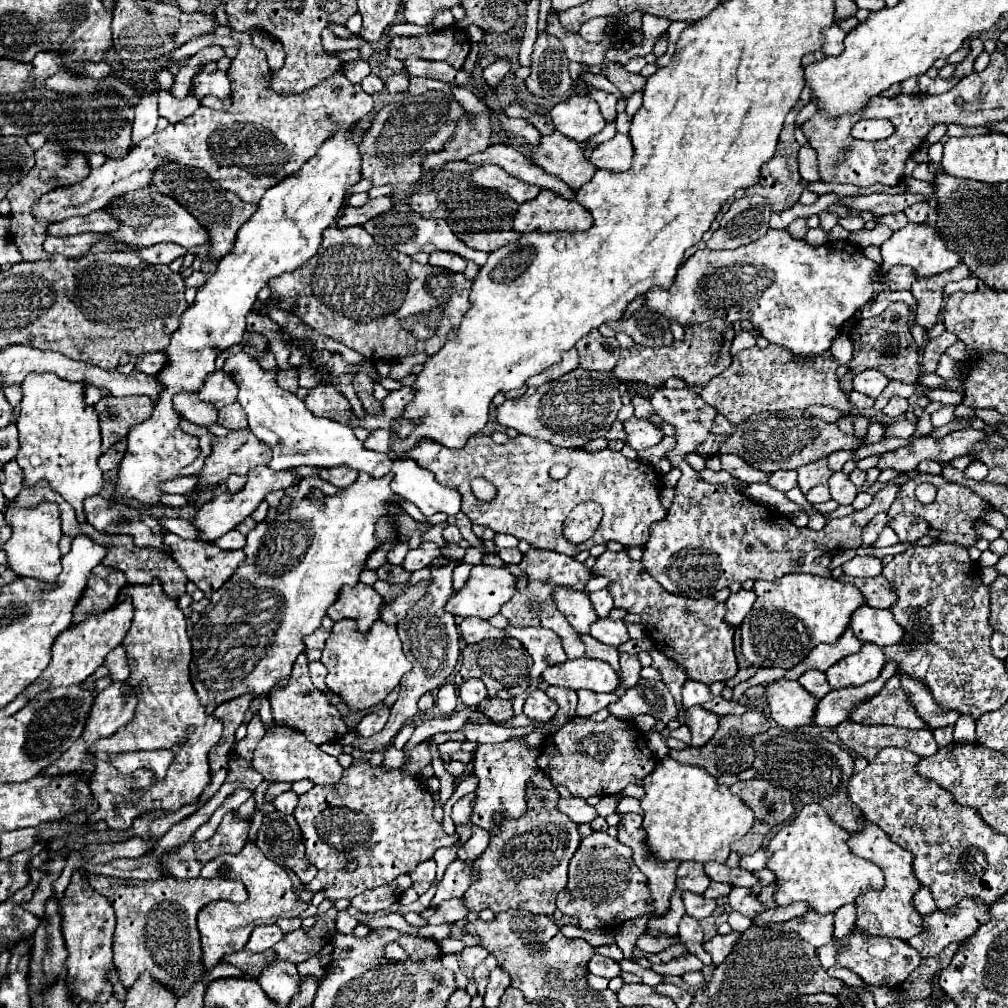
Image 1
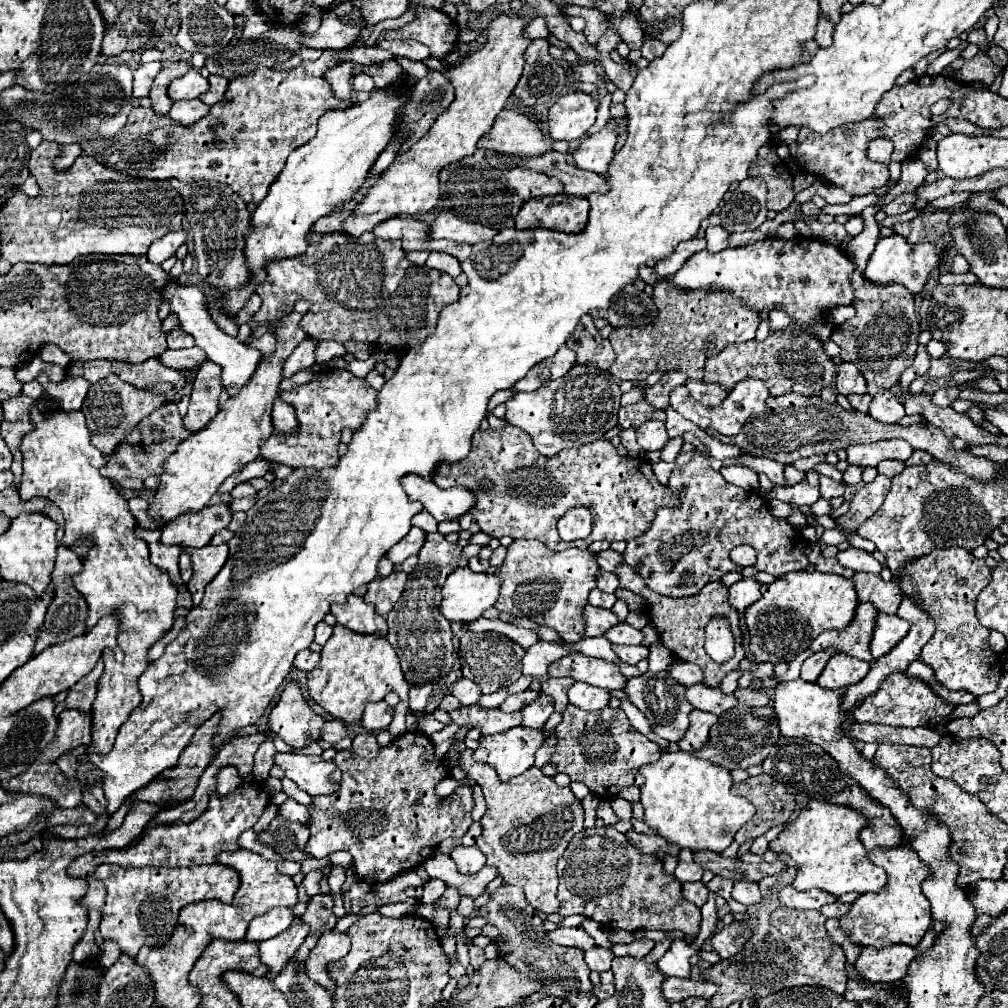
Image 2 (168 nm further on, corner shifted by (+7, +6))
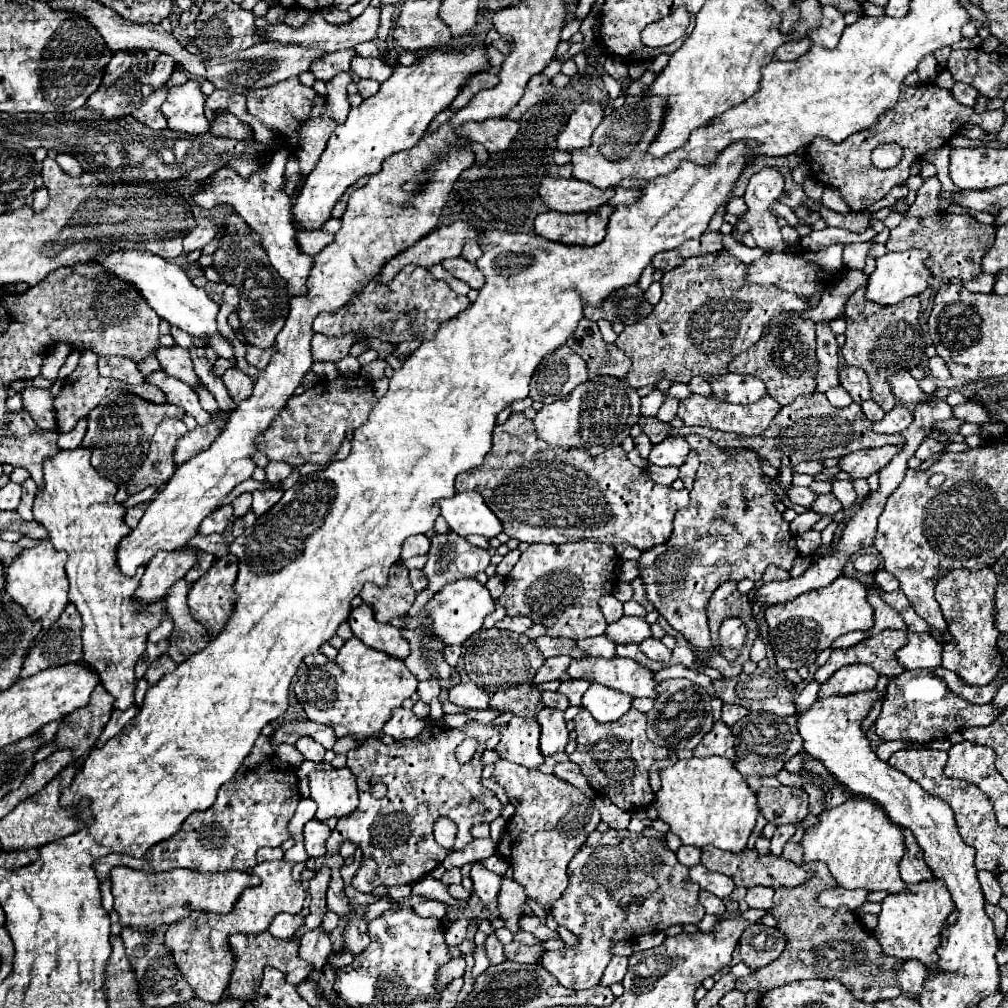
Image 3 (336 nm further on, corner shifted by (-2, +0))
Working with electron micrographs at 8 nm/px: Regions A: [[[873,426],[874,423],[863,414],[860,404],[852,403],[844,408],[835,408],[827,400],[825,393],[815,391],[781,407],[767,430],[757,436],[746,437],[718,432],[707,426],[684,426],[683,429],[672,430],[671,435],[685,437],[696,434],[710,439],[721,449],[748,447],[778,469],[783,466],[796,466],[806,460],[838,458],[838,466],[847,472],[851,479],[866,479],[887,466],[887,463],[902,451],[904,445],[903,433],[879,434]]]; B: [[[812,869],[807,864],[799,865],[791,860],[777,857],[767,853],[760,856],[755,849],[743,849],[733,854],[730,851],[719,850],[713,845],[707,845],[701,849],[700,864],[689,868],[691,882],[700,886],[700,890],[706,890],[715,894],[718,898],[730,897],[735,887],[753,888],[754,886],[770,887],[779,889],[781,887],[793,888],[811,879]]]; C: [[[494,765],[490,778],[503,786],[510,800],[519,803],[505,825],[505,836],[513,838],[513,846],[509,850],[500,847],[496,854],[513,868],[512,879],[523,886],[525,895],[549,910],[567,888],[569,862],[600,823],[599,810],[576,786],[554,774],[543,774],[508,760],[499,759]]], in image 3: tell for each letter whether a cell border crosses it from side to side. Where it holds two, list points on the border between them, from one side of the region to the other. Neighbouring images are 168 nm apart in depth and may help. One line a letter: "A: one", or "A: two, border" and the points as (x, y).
A: two, border (902, 446), (900, 444), (886, 444), (878, 447), (856, 449), (839, 459)
B: two, border (700, 863), (712, 871), (723, 873), (735, 886)
C: one

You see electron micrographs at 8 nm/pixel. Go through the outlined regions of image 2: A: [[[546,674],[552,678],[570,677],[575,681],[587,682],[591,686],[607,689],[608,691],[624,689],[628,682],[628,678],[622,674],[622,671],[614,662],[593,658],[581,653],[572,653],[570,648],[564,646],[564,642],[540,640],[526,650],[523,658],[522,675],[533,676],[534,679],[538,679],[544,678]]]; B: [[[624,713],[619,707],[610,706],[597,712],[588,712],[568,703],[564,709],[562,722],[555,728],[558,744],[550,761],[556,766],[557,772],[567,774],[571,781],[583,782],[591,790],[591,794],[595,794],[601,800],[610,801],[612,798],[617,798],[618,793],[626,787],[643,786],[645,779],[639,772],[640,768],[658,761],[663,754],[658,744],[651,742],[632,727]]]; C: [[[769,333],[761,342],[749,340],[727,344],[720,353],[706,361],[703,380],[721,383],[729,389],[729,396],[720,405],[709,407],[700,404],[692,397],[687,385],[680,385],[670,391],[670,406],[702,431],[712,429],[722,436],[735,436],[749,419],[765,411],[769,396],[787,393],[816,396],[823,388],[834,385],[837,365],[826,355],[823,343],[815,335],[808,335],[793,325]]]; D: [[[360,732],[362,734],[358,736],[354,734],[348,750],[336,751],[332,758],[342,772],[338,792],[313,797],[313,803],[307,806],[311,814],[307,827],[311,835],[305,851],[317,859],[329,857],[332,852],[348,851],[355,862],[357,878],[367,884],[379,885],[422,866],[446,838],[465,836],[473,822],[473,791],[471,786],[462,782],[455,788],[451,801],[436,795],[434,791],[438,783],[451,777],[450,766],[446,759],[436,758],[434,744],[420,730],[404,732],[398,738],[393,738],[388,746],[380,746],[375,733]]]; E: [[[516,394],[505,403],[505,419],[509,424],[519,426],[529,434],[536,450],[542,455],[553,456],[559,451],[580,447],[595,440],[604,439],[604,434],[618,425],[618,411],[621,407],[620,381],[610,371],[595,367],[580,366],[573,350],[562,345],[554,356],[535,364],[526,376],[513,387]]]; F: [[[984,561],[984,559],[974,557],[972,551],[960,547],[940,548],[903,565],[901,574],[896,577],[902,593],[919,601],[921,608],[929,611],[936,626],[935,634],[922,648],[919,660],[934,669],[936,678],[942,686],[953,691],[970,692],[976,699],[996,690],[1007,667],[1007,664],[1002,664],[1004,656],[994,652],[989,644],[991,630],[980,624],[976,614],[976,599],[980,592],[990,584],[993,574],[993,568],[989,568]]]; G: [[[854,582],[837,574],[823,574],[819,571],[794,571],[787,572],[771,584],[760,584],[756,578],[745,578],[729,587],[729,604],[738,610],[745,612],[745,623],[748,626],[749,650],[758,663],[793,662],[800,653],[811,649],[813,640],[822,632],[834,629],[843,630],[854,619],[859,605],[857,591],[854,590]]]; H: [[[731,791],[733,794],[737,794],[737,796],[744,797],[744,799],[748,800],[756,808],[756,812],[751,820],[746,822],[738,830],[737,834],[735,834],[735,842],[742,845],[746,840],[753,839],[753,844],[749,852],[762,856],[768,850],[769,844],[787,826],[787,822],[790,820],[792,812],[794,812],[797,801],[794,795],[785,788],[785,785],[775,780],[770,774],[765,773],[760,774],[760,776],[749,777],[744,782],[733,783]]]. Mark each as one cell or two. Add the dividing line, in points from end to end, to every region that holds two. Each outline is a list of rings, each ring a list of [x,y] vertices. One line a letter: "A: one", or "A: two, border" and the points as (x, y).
A: two, border (571, 653), (552, 661), (547, 666), (547, 673)
B: one
C: two, border (729, 391), (744, 377), (752, 376), (758, 377), (765, 384), (770, 395)
D: one
E: two, border (577, 363), (563, 376), (547, 381), (532, 391), (518, 391), (516, 393)
F: one
G: two, border (763, 585), (760, 588), (759, 598), (745, 611)
H: two, border (786, 823), (773, 825), (753, 839)

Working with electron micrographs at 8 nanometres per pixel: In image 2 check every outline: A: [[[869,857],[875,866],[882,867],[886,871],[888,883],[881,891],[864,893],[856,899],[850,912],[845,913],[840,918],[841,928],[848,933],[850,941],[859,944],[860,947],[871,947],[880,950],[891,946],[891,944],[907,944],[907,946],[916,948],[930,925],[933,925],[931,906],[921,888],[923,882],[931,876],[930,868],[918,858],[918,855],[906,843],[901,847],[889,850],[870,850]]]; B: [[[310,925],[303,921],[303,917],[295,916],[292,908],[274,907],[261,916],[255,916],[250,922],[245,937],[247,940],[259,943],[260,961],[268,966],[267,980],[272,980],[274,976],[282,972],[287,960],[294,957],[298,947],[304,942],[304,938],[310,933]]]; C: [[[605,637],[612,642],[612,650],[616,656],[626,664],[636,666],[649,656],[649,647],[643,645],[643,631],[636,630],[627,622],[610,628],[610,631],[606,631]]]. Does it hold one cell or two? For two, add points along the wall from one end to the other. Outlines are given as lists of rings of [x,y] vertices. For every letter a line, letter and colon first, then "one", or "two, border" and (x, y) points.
A: one
B: two, border (294, 915), (287, 928), (277, 935), (263, 939), (259, 943)
C: two, border (612, 645), (627, 644), (642, 645)

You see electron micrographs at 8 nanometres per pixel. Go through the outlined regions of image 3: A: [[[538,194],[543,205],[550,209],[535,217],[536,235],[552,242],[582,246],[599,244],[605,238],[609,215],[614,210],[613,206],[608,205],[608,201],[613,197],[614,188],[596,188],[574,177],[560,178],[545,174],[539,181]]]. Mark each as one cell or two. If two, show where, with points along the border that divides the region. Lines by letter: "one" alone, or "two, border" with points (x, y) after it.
A: two, border (607, 203), (602, 203), (596, 209), (582, 212), (562, 212), (550, 209)

